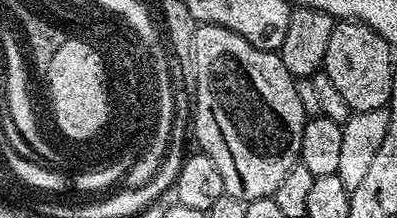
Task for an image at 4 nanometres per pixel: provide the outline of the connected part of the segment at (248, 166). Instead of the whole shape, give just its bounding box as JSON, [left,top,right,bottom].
[193,24,306,201]

